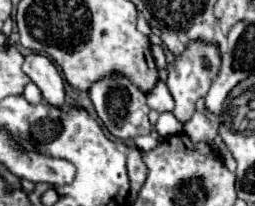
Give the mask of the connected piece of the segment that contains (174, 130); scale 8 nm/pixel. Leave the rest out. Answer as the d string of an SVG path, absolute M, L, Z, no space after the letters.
M164 112L160 114L158 122L156 122L156 132L162 136L162 138L168 138L168 136L176 136L182 132L182 124L178 124L178 120L174 118L172 112Z

